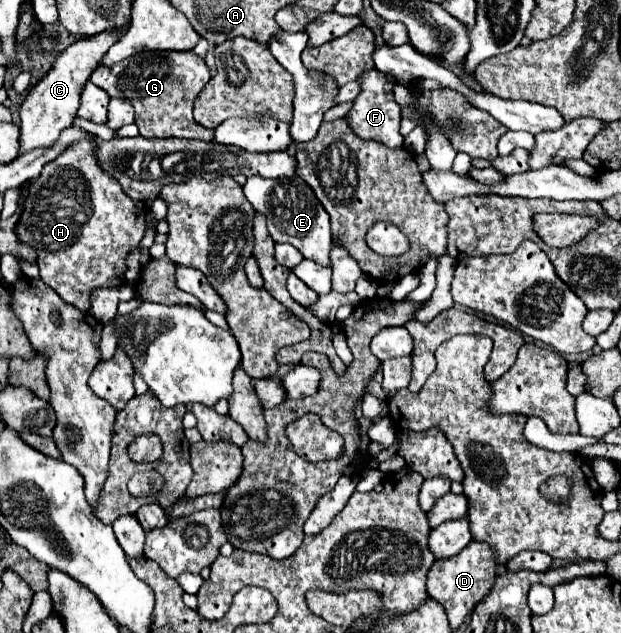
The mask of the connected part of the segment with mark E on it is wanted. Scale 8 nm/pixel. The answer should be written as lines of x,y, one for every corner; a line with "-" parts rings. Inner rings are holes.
250,176
244,184
244,194
248,202
254,206
256,212
262,212
268,220
268,232
274,238
274,242
290,242
296,246
304,258
314,260
322,266
330,264
330,244
332,244
332,232
330,232
330,216
310,190
306,182
300,176
292,178
262,178
262,176

